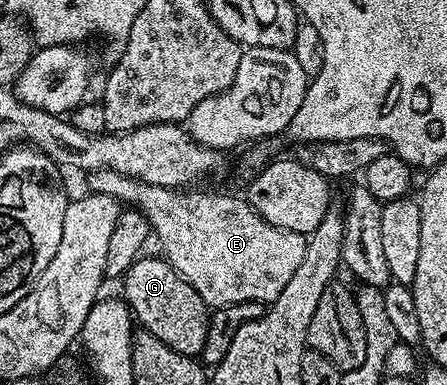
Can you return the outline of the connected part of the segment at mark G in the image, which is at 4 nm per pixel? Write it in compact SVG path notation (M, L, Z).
M143 255L132 263L132 267L121 278L121 296L137 324L151 333L160 343L168 343L172 351L180 351L185 357L197 358L208 339L211 310L200 299L196 287L182 278L161 256Z

